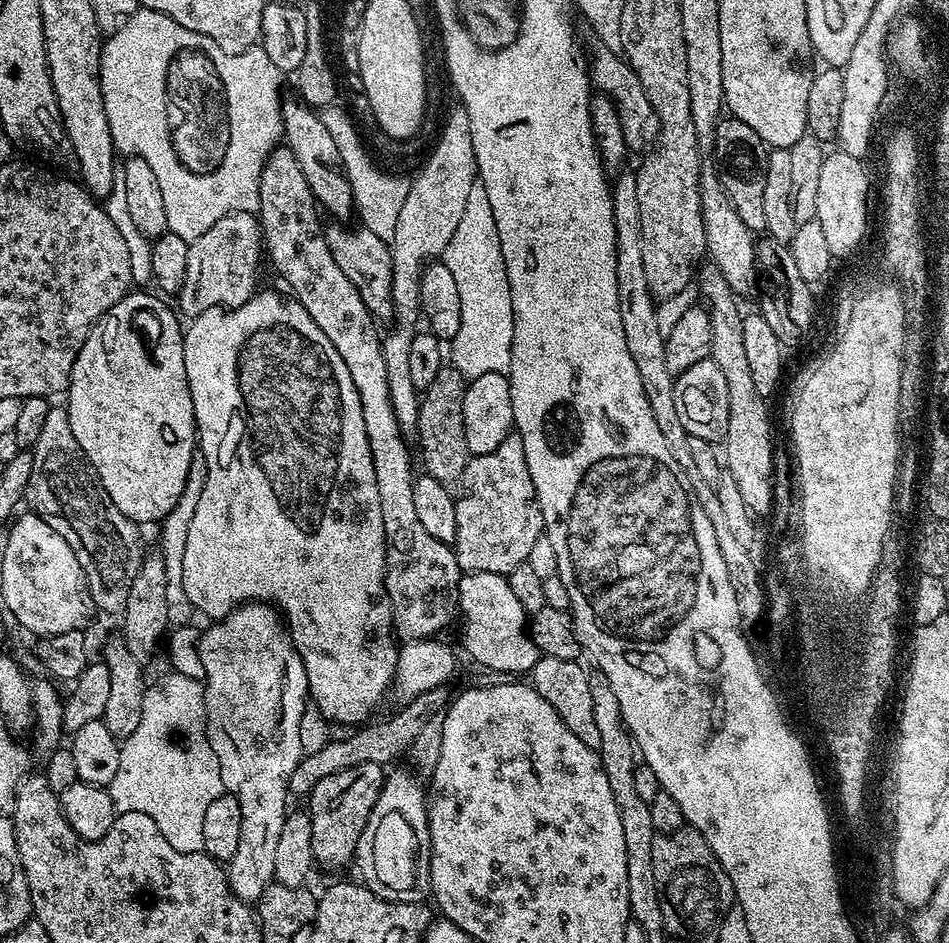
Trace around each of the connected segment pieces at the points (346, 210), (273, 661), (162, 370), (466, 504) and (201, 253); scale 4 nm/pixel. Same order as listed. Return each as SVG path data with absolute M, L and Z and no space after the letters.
M293 98L293 100L285 99L283 103L281 103L280 117L282 119L283 143L291 148L294 158L298 162L298 166L302 166L302 175L305 176L317 205L319 205L325 213L328 211L329 214L332 215L329 217L335 218L337 221L351 221L351 216L352 219L354 216L356 199L352 193L352 183L348 177L349 171L342 158L342 154L338 154L338 146L334 142L334 137L330 135L330 130L326 130L326 122L324 121L323 115L308 104L305 104L303 100Z
M267 602L241 604L223 620L207 626L208 629L205 627L201 631L200 656L208 715L208 741L214 749L214 758L218 758L218 770L222 770L224 791L238 798L238 810L242 810L238 850L234 850L234 858L226 864L228 885L243 904L255 905L266 886L275 881L274 858L278 837L282 834L282 822L290 808L288 783L305 755L298 726L302 726L304 708L310 703L306 666L302 666L302 658L281 613Z
M132 290L107 312L90 330L78 358L74 362L72 377L68 383L66 393L66 407L70 418L70 430L74 430L74 438L78 438L78 446L82 446L82 454L90 462L97 481L110 494L110 502L126 514L138 526L160 522L175 508L175 504L182 497L183 486L190 469L190 458L198 446L196 419L194 418L194 402L190 394L190 386L186 382L186 362L184 361L184 334L181 317L175 311L171 312L159 295L151 296L148 290Z
M518 434L502 438L501 444L490 450L490 454L478 454L469 459L458 485L455 502L457 534L454 551L461 573L485 572L507 576L520 564L528 562L530 550L545 535L544 519L534 490L532 471L530 466L526 466L526 446L522 446L522 438Z
M231 212L226 214L226 218L218 218L218 222L214 222L214 226L210 226L210 230L206 230L206 234L202 234L196 240L189 243L188 249L190 255L186 261L186 282L184 283L184 289L178 294L178 300L180 300L179 311L183 313L185 317L191 318L196 316L200 312L205 312L211 308L237 308L242 306L252 295L257 291L258 285L256 285L256 275L260 272L260 256L262 260L262 253L265 251L264 246L264 231L260 229L260 221L251 212Z

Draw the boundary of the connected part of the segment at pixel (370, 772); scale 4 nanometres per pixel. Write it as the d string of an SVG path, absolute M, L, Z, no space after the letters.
M366 762L358 766L350 766L346 770L338 770L330 774L330 778L322 778L322 782L318 782L318 786L314 786L314 790L308 793L306 811L312 827L312 859L319 867L321 864L324 868L340 868L343 864L353 863L358 838L374 810L374 802L378 802L385 779L386 772L381 765Z

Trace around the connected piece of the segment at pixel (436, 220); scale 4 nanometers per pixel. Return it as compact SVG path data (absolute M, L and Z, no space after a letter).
M456 106L456 109L449 114L448 121L445 122L444 129L441 130L440 137L436 140L436 145L434 145L433 148L431 146L422 167L411 177L408 193L406 194L406 202L402 202L402 210L398 210L398 214L396 215L396 225L394 226L394 234L390 241L392 250L392 310L394 313L394 324L397 324L397 328L390 329L383 337L384 357L386 358L386 382L390 382L390 402L394 406L394 414L398 418L400 429L403 430L405 434L411 433L413 429L415 429L416 423L418 422L418 410L420 409L420 396L418 395L418 390L410 379L410 342L414 335L414 329L417 327L415 324L417 323L419 325L422 320L420 315L420 283L422 282L422 274L429 264L433 263L437 258L443 257L444 251L448 249L450 238L454 238L454 230L458 230L458 222L462 222L462 214L466 210L466 198L470 198L470 190L477 183L478 173L476 170L476 159L474 158L474 142L470 138L470 118L462 106Z

